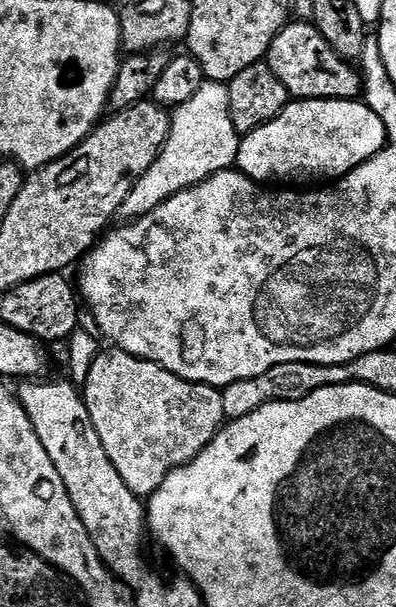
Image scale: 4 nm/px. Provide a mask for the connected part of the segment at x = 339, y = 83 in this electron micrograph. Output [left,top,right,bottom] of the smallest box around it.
[265,22,363,100]

